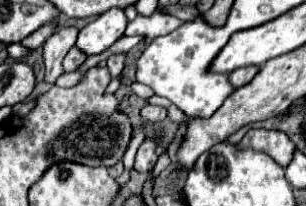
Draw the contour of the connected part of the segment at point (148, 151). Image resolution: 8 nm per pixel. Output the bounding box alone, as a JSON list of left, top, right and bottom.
[134,138,158,172]

